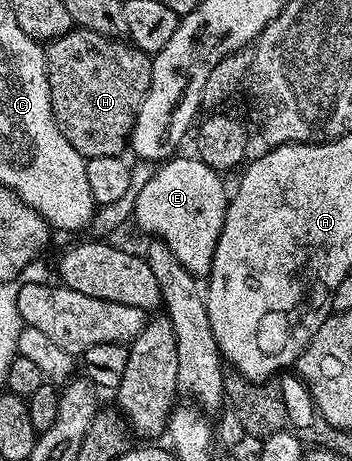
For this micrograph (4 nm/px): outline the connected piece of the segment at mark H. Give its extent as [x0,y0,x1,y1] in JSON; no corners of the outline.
[46,28,152,160]

